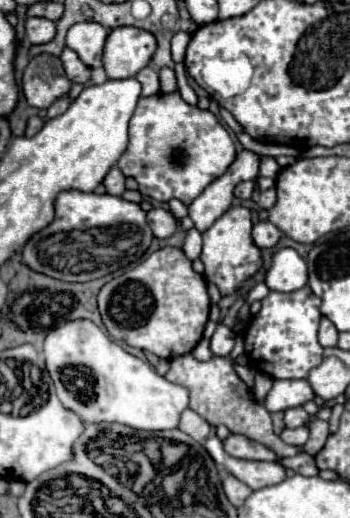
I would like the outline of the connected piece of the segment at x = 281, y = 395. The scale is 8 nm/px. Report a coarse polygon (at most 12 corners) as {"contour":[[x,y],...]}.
{"contour":[[275,380],[269,412],[285,412],[313,400],[307,380]]}

